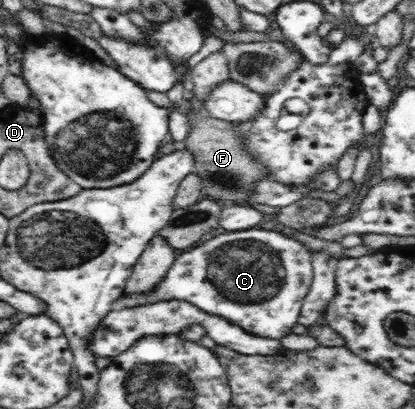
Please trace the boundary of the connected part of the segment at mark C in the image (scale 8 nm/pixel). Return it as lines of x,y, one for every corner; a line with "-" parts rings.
265,229
219,231
202,246
182,250
174,265
154,290
144,295
119,298
126,308
180,300
204,313
224,318
245,332
261,338
281,340
292,334
304,298
313,282
312,251
281,232

